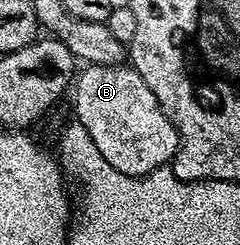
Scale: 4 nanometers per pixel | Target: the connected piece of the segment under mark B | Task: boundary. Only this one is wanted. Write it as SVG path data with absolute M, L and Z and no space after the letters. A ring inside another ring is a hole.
M90 64L83 71L74 80L75 119L86 126L90 138L94 138L94 146L98 146L102 153L102 158L106 158L114 170L122 170L122 174L131 176L145 176L156 168L165 167L180 149L180 135L170 118L166 118L162 106L158 106L154 90L142 82L135 68L124 64Z

